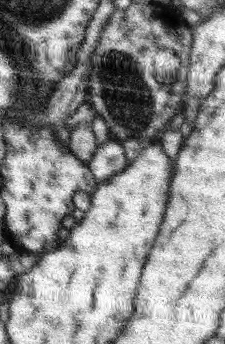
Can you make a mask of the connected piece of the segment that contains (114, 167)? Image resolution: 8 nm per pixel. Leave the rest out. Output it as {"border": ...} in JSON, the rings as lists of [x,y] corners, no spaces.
{"border":[[[110,135],[108,142],[97,147],[88,166],[94,179],[100,184],[124,171],[127,162],[122,143]]]}

